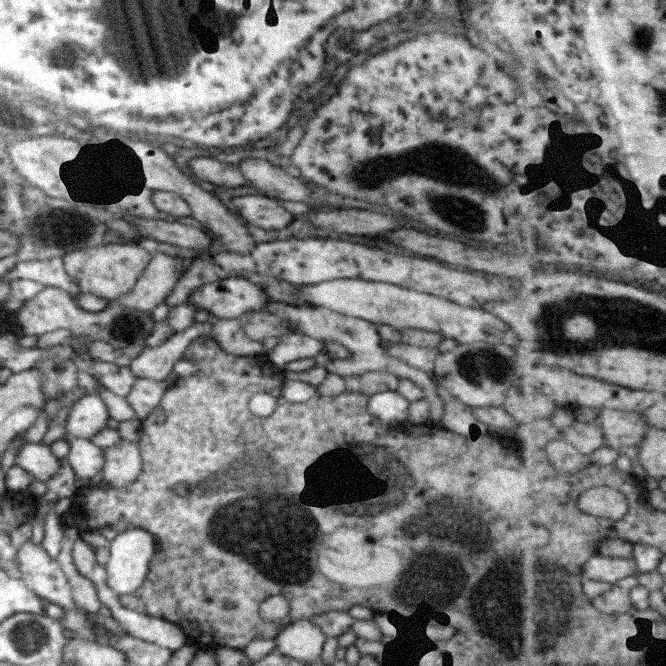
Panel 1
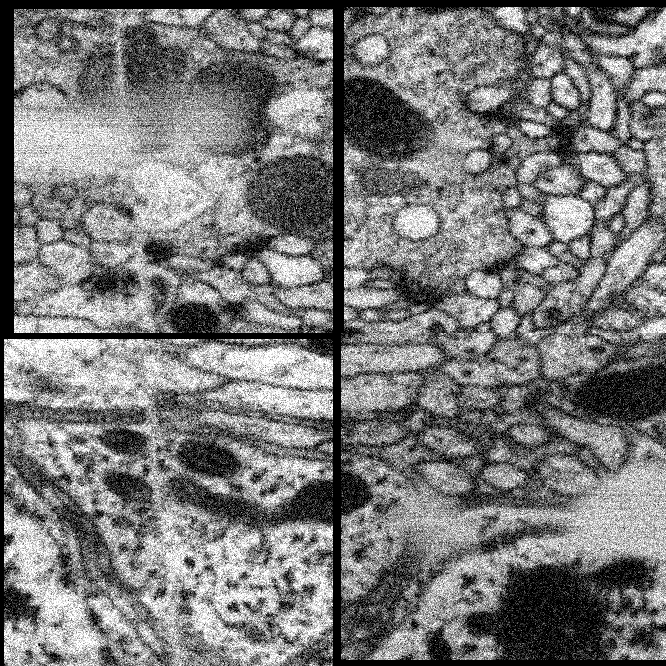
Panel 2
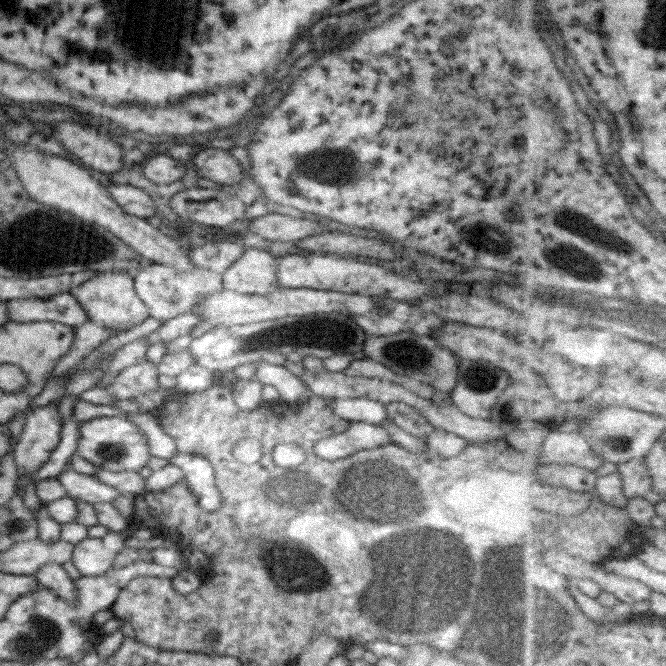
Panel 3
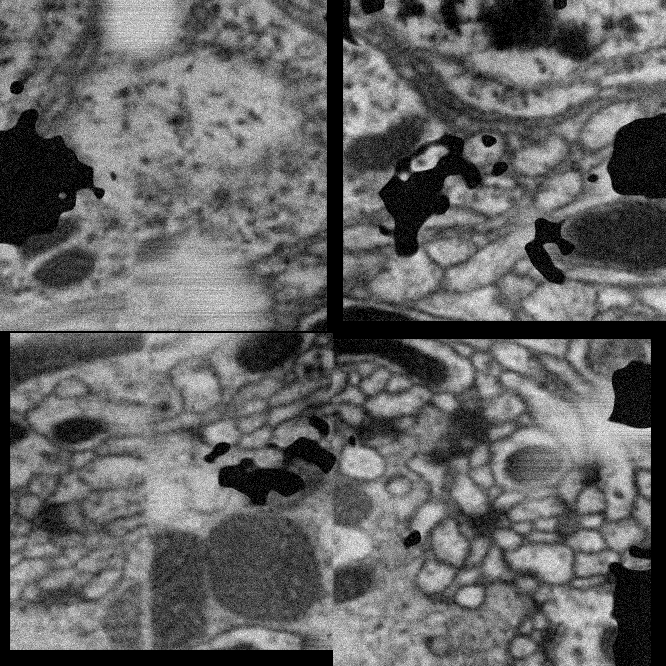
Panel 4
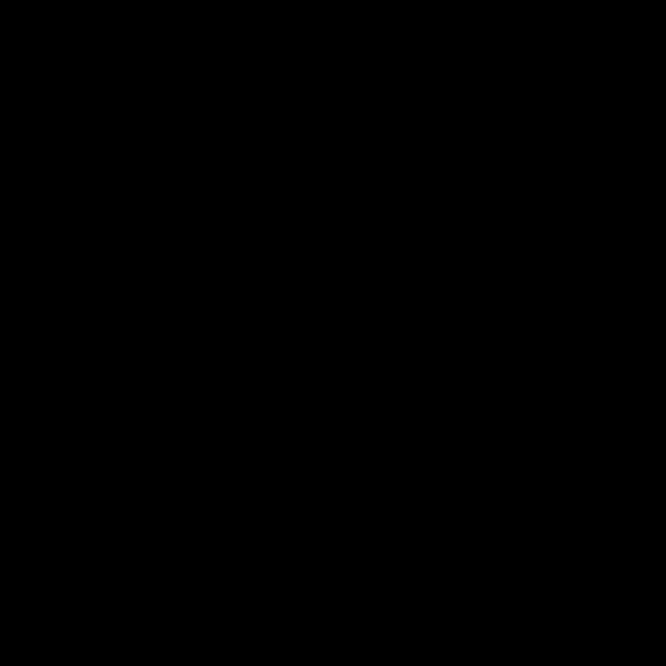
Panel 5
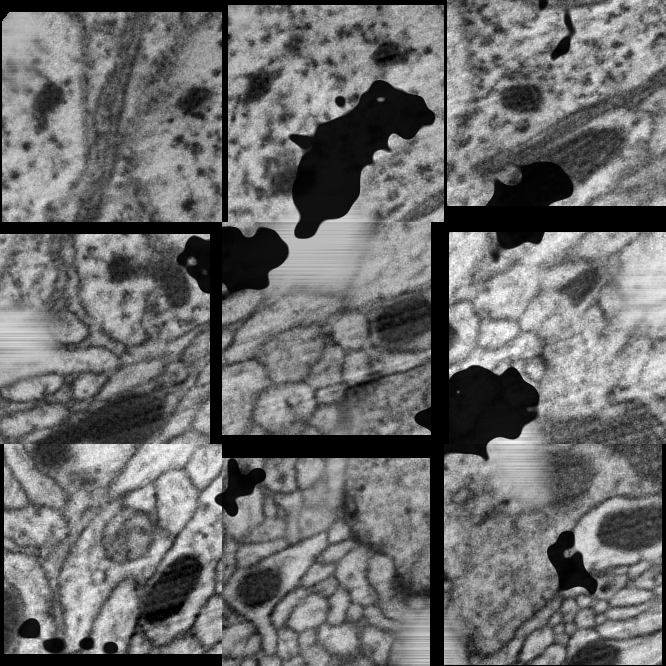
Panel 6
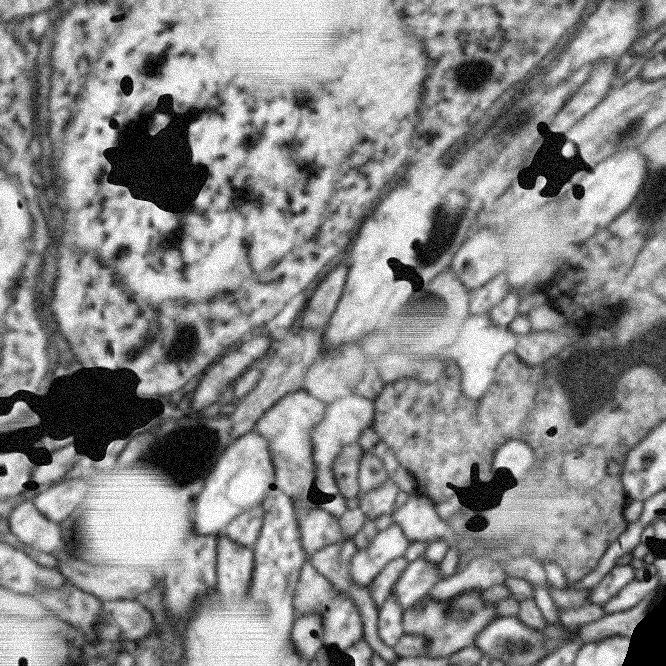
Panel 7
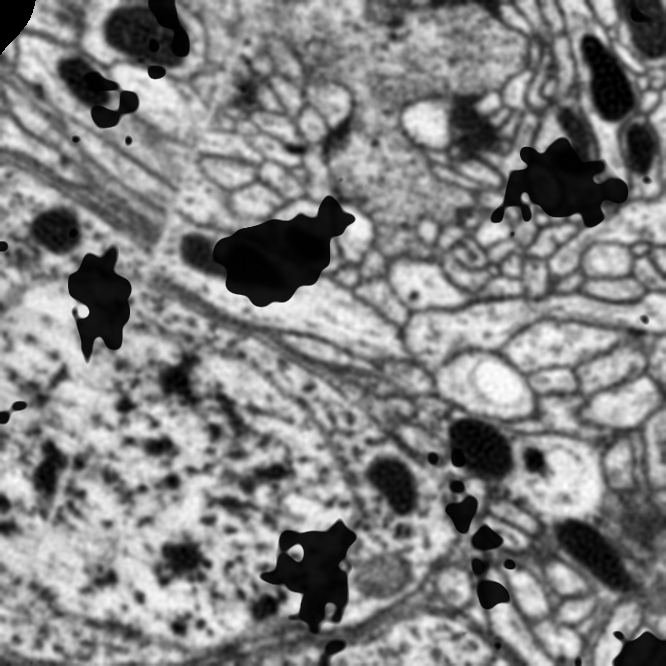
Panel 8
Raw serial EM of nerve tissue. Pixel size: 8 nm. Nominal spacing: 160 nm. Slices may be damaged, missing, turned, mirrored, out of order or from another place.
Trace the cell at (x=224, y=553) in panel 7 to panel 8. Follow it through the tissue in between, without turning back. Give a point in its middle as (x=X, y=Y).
(x=611, y=369)

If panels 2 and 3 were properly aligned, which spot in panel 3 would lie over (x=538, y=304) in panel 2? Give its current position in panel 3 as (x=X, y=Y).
(x=136, y=347)

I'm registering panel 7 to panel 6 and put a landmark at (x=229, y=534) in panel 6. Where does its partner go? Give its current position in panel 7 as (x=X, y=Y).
(x=299, y=538)

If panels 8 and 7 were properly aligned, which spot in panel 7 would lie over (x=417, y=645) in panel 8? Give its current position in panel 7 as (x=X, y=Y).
(x=11, y=358)

